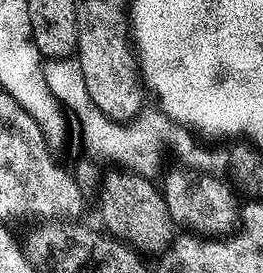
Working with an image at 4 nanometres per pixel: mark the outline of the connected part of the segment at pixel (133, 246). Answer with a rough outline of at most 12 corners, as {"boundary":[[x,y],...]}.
{"boundary":[[103,174],[105,234],[139,256],[172,242],[166,202],[149,178]]}

